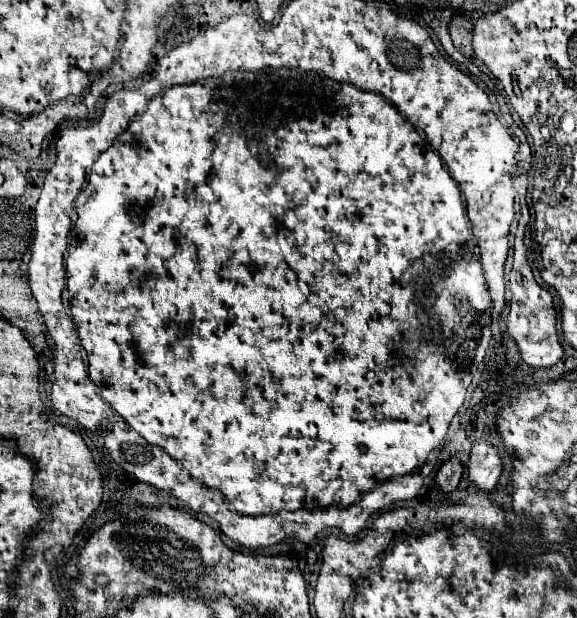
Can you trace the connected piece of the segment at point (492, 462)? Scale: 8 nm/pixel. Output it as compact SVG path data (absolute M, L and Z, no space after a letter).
M478 442L472 446L468 476L480 490L492 490L502 474L502 456L490 442Z

